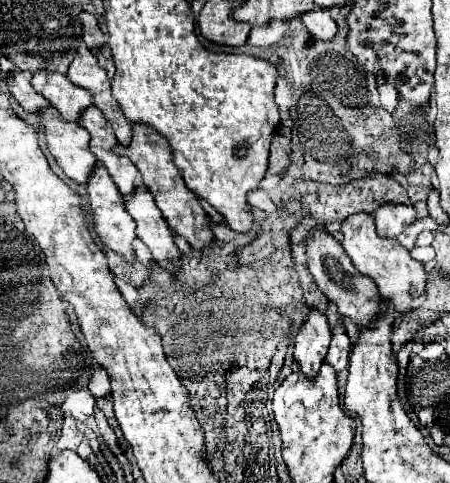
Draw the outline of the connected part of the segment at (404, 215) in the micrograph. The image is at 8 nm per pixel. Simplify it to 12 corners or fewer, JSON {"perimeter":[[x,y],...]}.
{"perimeter":[[383,204],[373,218],[379,236],[397,238],[415,208]]}

